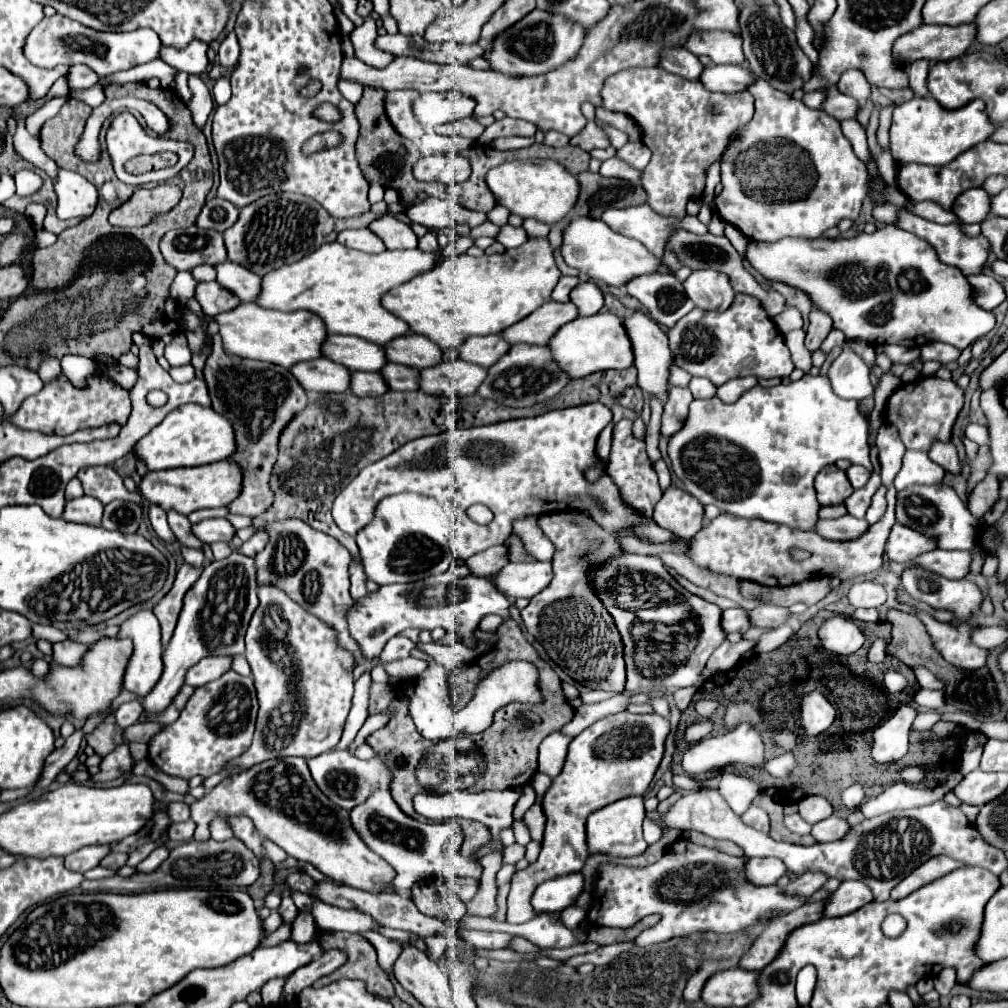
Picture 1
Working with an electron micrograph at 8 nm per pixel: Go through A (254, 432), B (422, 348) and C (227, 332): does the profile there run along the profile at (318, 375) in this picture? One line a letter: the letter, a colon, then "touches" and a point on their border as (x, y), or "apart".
A: touches (299, 383)
B: apart
C: touches (304, 361)

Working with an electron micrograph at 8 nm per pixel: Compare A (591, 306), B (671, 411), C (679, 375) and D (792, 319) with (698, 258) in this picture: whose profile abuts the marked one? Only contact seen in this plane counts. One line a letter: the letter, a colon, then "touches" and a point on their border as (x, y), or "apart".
A: apart
B: apart
C: apart
D: touches (779, 313)

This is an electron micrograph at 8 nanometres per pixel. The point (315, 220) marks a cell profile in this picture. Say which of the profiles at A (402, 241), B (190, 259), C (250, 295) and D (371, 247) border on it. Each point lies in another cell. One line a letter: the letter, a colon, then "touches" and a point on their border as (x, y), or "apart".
A: touches (375, 219)
B: touches (225, 245)
C: touches (244, 267)
D: touches (349, 228)

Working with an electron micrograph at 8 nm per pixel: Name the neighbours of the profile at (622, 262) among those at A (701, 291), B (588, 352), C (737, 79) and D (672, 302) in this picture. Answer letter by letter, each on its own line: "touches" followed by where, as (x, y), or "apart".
A: apart
B: apart
C: apart
D: touches (640, 275)

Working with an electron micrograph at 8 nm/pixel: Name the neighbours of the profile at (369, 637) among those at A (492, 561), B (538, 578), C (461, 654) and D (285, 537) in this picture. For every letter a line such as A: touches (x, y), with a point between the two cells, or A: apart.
A: touches (480, 575)
B: touches (498, 589)
C: touches (467, 645)
D: touches (350, 633)

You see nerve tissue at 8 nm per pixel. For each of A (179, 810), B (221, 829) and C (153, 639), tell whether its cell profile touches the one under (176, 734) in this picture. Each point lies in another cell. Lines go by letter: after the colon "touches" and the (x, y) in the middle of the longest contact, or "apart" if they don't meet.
A: apart
B: apart
C: apart

